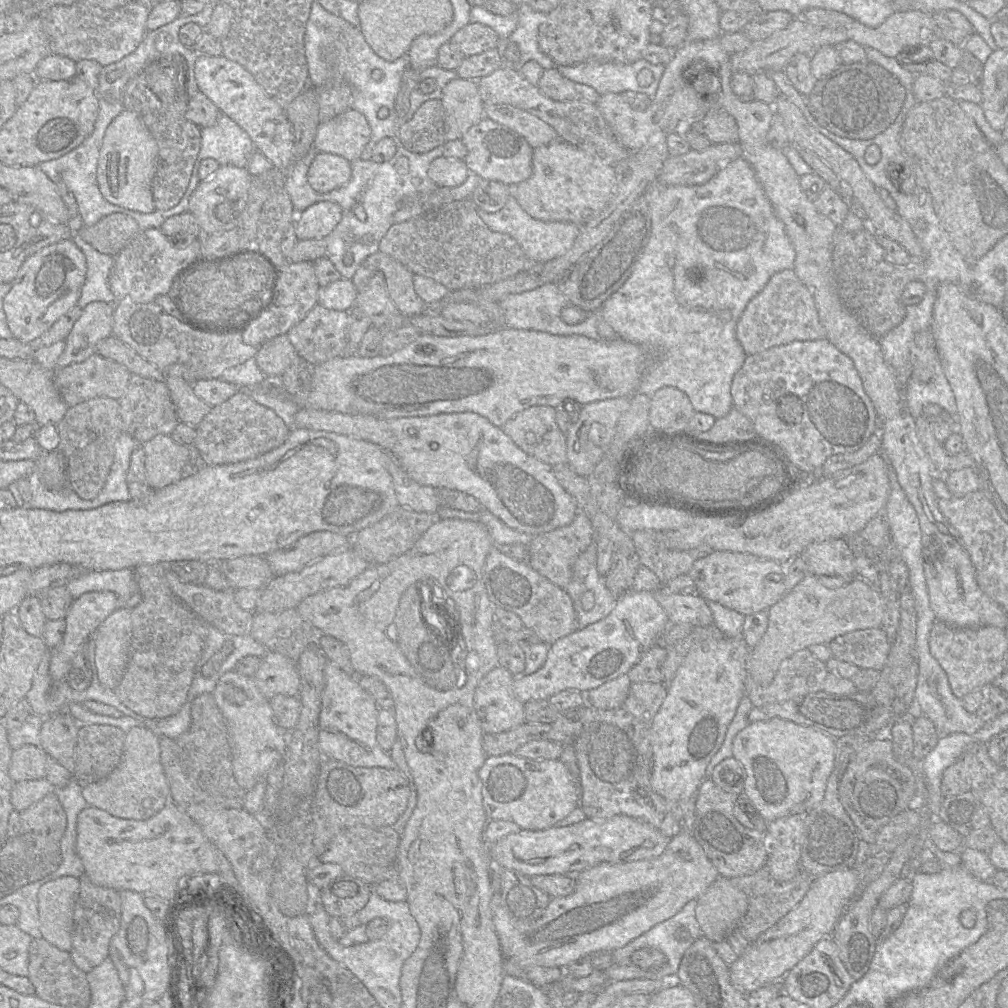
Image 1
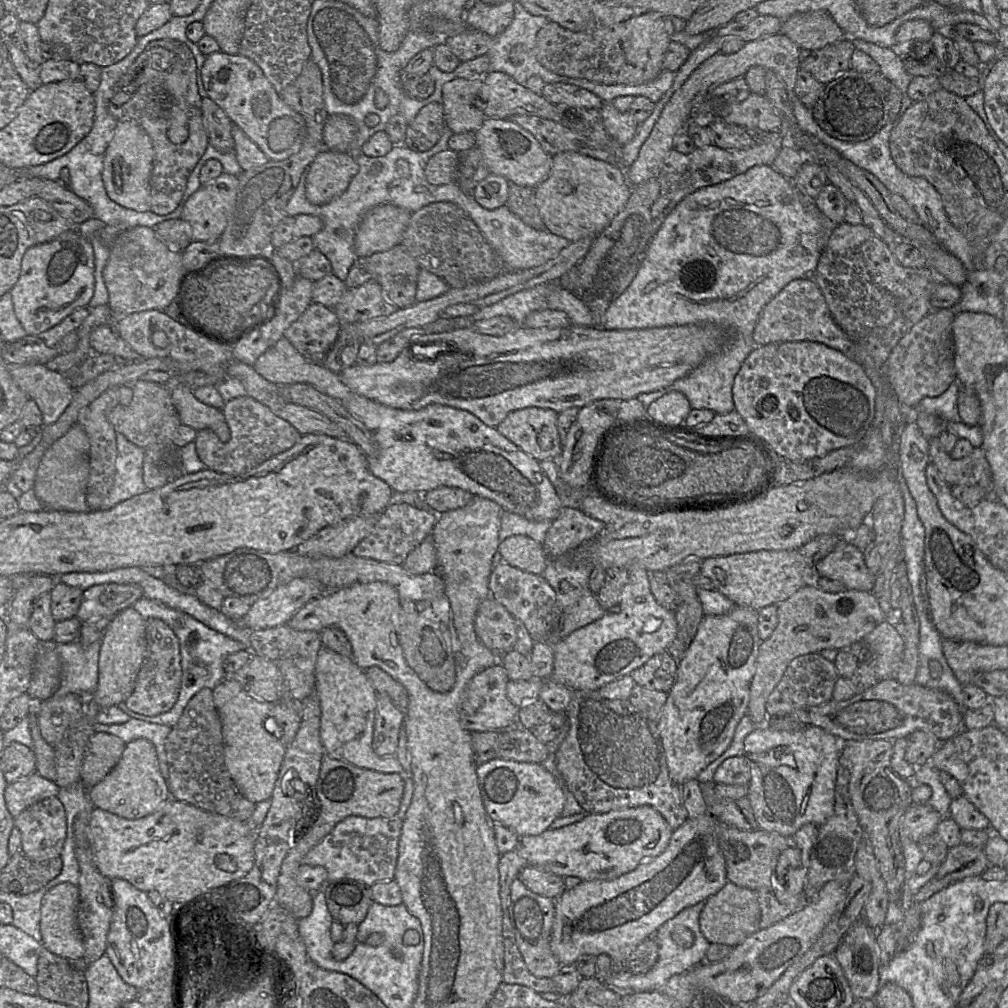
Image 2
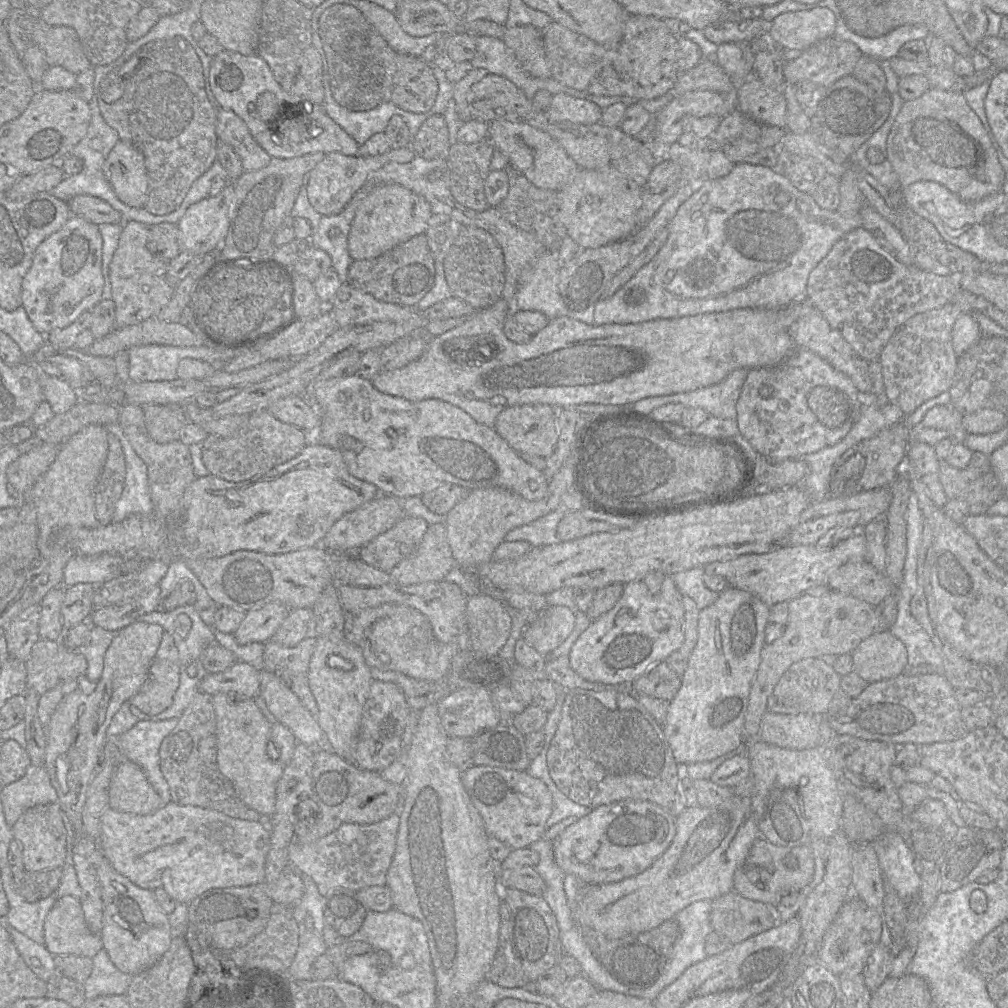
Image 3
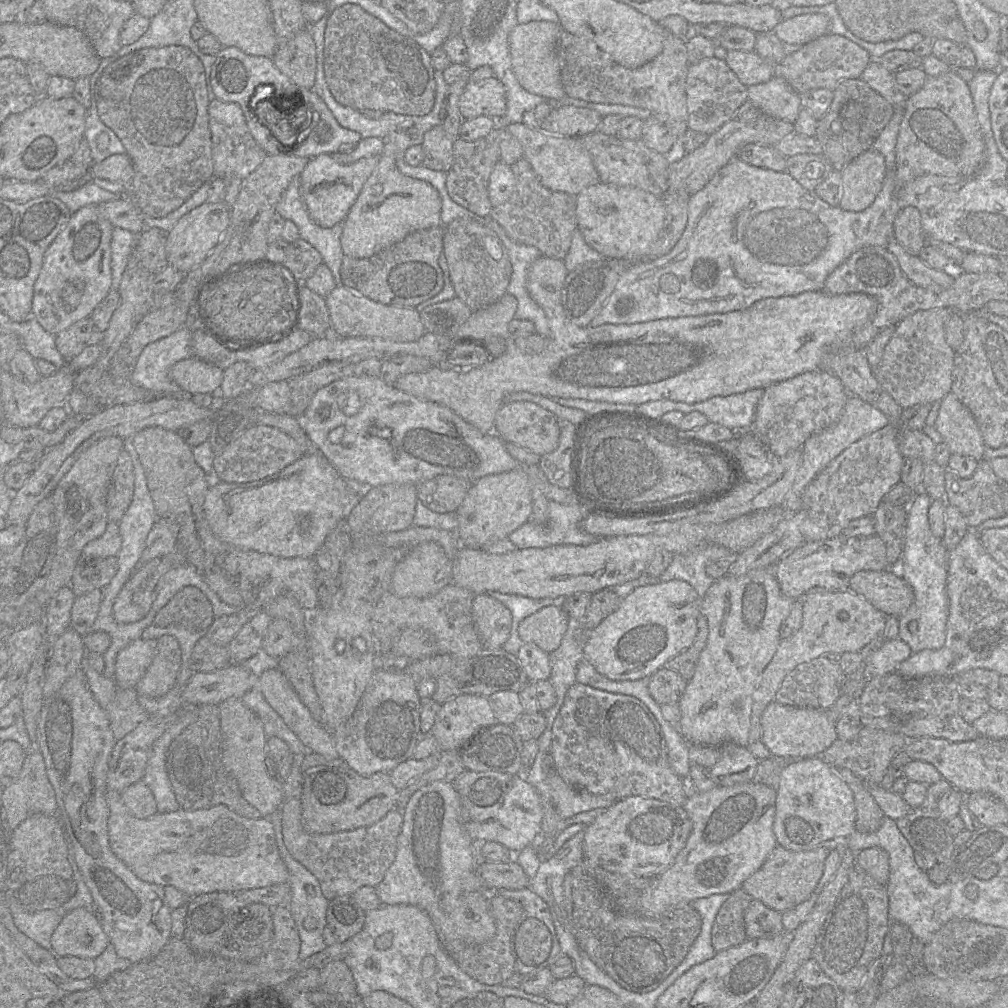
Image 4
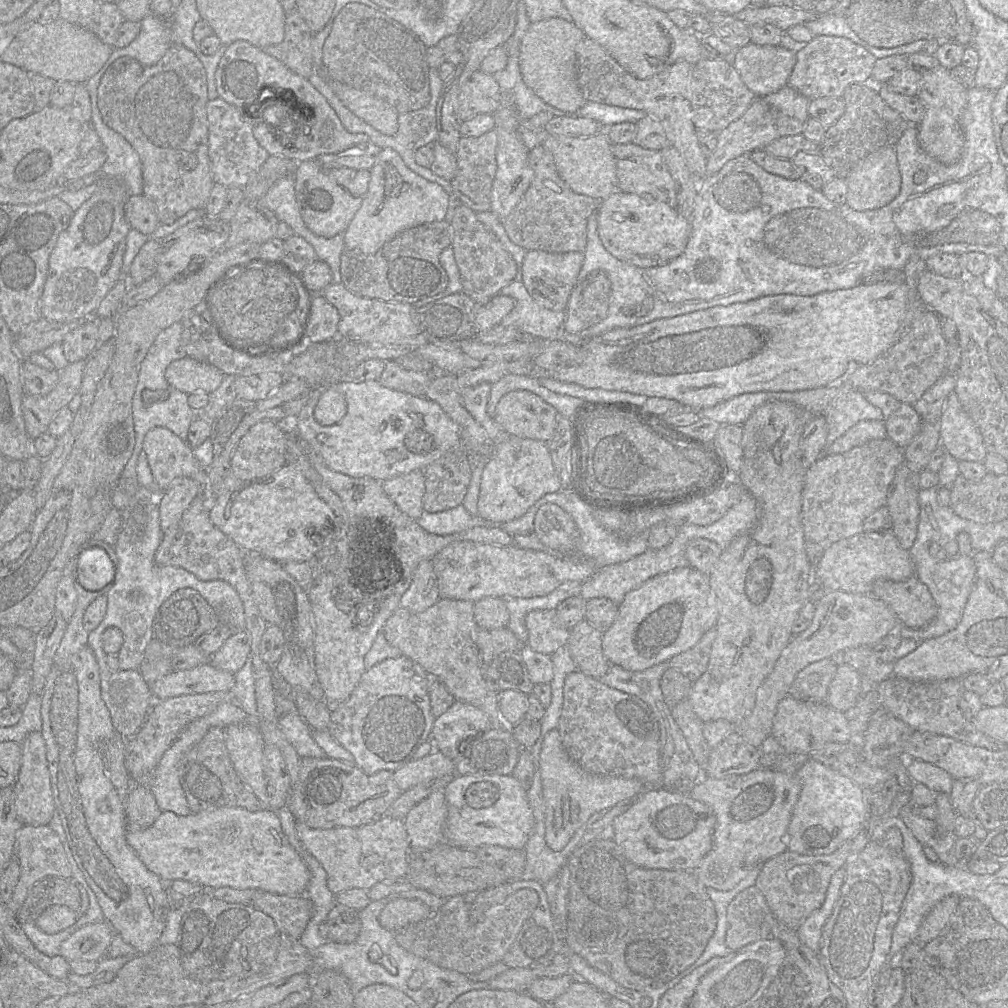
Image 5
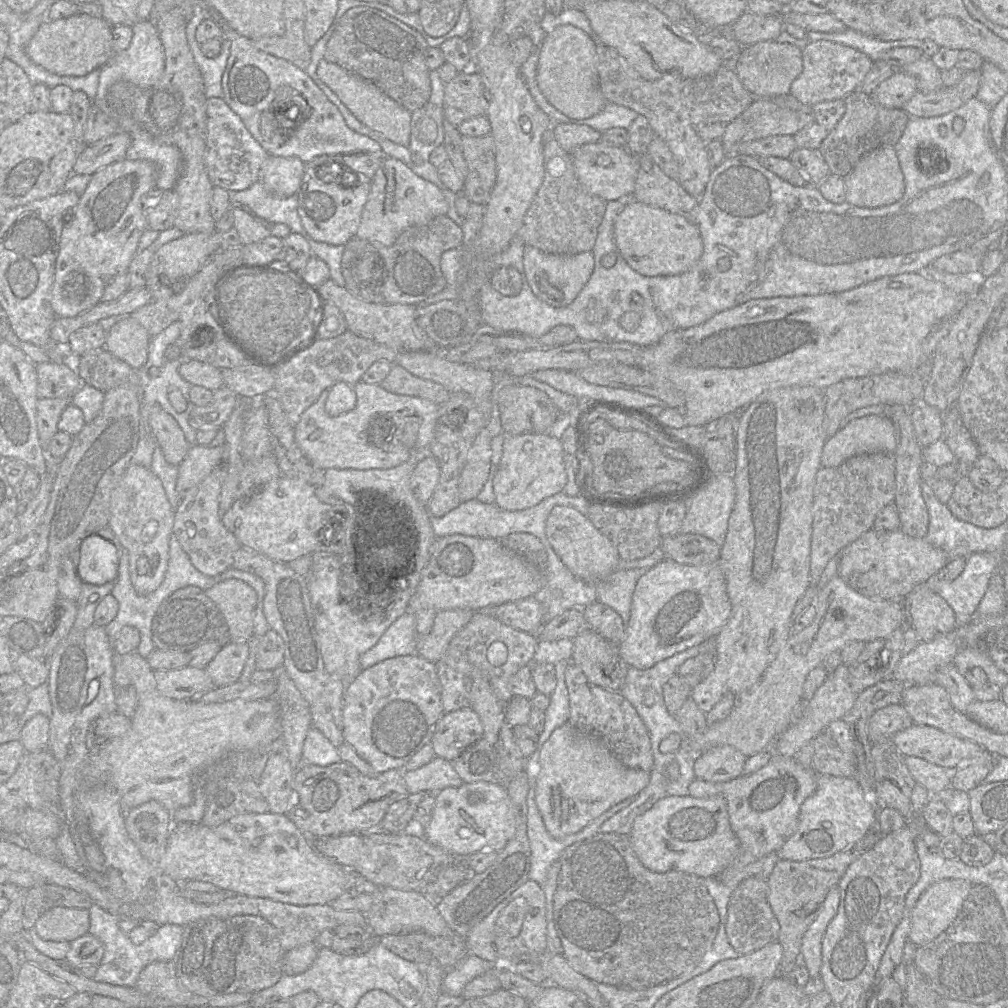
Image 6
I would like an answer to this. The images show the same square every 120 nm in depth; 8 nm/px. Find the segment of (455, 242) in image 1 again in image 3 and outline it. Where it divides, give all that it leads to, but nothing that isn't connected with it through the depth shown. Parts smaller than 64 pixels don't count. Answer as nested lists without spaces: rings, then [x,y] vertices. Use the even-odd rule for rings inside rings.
[[[433,214],[425,232],[435,261],[443,261],[464,225],[444,214]]]

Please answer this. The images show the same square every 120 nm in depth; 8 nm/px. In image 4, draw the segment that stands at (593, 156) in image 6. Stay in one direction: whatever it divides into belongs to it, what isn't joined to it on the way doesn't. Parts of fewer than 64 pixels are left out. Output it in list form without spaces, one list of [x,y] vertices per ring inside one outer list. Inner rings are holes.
[[[514,123],[502,125],[521,144],[523,156],[532,166],[541,184],[549,190],[578,195],[587,187],[598,183],[599,175],[592,159],[579,137],[547,134],[536,125]]]

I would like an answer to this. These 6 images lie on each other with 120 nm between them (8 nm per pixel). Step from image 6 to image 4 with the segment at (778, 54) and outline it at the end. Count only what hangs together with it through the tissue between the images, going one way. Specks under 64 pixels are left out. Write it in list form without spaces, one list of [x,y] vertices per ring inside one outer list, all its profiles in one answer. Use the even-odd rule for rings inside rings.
[[[727,51],[725,62],[746,87],[765,83],[777,74],[777,67],[755,51]]]

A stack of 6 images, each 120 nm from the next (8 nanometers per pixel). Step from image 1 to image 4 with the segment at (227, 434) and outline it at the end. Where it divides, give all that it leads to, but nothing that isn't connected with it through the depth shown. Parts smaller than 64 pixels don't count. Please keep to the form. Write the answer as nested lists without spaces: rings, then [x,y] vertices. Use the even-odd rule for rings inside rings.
[[[254,425],[245,430],[213,459],[213,481],[249,483],[271,476],[304,455],[304,450],[291,436],[269,425]]]

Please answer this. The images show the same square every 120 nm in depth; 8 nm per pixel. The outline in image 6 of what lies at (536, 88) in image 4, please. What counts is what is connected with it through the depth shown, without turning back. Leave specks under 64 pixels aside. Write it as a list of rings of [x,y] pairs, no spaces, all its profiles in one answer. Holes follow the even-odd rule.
[[[560,25],[546,34],[539,51],[536,81],[546,100],[571,119],[598,114],[606,105],[598,82],[596,44],[600,43],[573,25]]]

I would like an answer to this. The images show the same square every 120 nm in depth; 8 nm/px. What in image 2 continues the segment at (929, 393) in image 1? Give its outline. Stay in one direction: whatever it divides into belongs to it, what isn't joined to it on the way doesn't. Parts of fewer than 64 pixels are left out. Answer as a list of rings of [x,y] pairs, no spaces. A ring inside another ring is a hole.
[[[953,381],[941,395],[923,398],[916,406],[915,423],[927,440],[938,437],[947,423],[961,422],[957,409],[959,387]]]

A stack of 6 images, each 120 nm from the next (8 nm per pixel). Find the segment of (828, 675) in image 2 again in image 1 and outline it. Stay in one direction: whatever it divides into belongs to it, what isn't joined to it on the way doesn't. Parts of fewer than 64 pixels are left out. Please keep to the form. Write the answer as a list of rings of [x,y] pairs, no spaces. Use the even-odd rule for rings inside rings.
[[[805,648],[784,659],[780,663],[773,681],[767,686],[757,684],[747,672],[745,694],[750,698],[754,707],[781,703],[800,696],[822,691],[824,681],[828,674],[826,663],[816,658],[808,648]]]

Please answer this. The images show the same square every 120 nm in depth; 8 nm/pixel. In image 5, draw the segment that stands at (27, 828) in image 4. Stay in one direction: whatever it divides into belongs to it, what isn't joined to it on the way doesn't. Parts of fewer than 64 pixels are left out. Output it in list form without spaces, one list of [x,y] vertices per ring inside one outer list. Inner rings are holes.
[[[23,825],[16,833],[14,857],[20,864],[20,877],[8,907],[16,916],[30,889],[38,881],[49,876],[72,879],[72,871],[64,847],[58,835],[49,825]]]

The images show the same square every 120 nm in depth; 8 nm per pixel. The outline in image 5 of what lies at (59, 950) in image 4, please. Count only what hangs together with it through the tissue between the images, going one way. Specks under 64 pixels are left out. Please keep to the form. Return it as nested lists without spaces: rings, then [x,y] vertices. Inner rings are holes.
[[[105,920],[86,924],[67,938],[60,947],[60,956],[68,962],[85,960],[98,962],[106,955],[114,930]]]

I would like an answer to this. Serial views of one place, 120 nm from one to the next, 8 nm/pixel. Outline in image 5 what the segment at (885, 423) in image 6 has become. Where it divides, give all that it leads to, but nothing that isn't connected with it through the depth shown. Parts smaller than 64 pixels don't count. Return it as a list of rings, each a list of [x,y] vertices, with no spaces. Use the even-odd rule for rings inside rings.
[[[863,420],[851,427],[830,445],[827,445],[824,454],[836,455],[845,453],[869,441],[884,439],[886,437],[886,427],[883,421]]]

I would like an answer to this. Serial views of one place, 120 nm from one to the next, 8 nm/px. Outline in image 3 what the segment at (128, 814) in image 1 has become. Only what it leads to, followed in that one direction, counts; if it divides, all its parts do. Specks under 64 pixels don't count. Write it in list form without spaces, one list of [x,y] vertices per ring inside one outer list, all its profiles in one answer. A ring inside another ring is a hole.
[[[124,759],[115,769],[109,787],[109,807],[136,815],[147,815],[162,804],[140,766]]]

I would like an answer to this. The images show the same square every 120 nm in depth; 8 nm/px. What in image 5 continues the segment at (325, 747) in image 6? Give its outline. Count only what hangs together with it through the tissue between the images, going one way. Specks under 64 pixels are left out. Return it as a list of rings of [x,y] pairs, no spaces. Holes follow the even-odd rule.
[[[283,712],[278,717],[278,724],[286,739],[302,757],[327,757],[313,737],[313,729],[301,717],[299,712]]]

